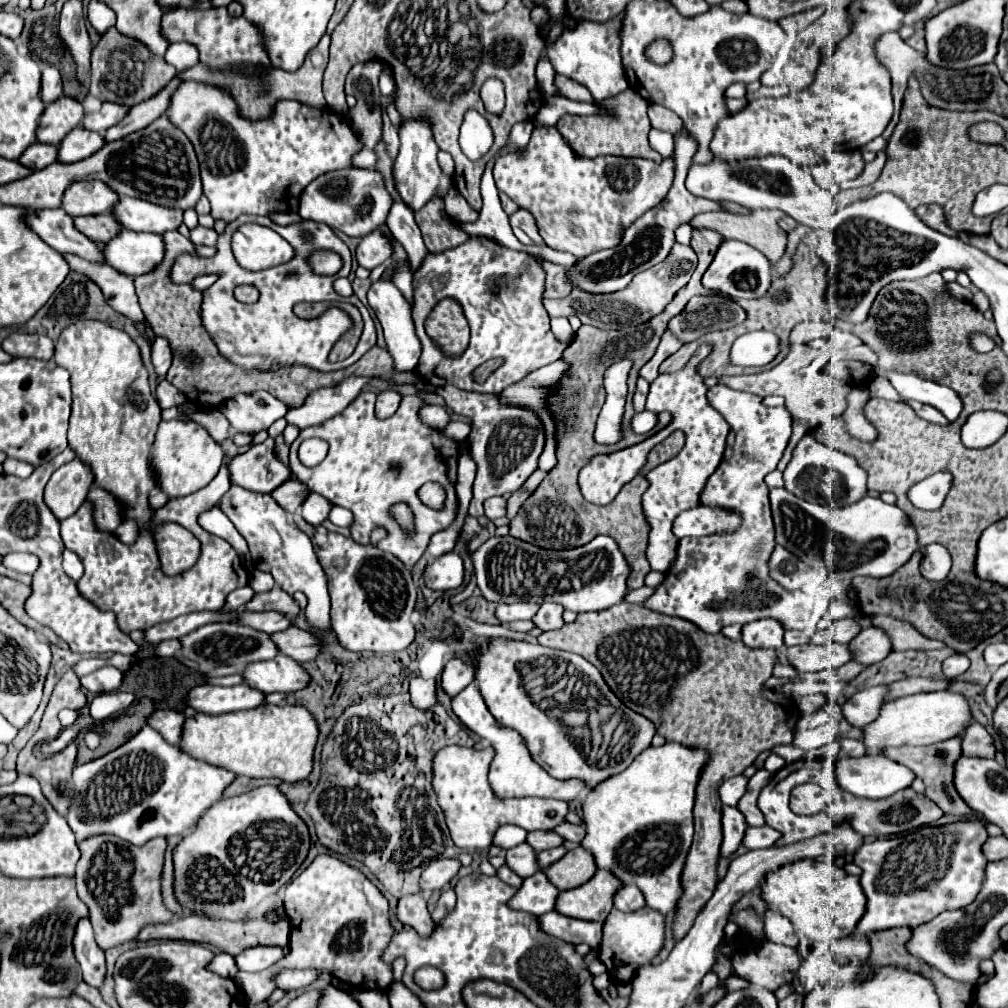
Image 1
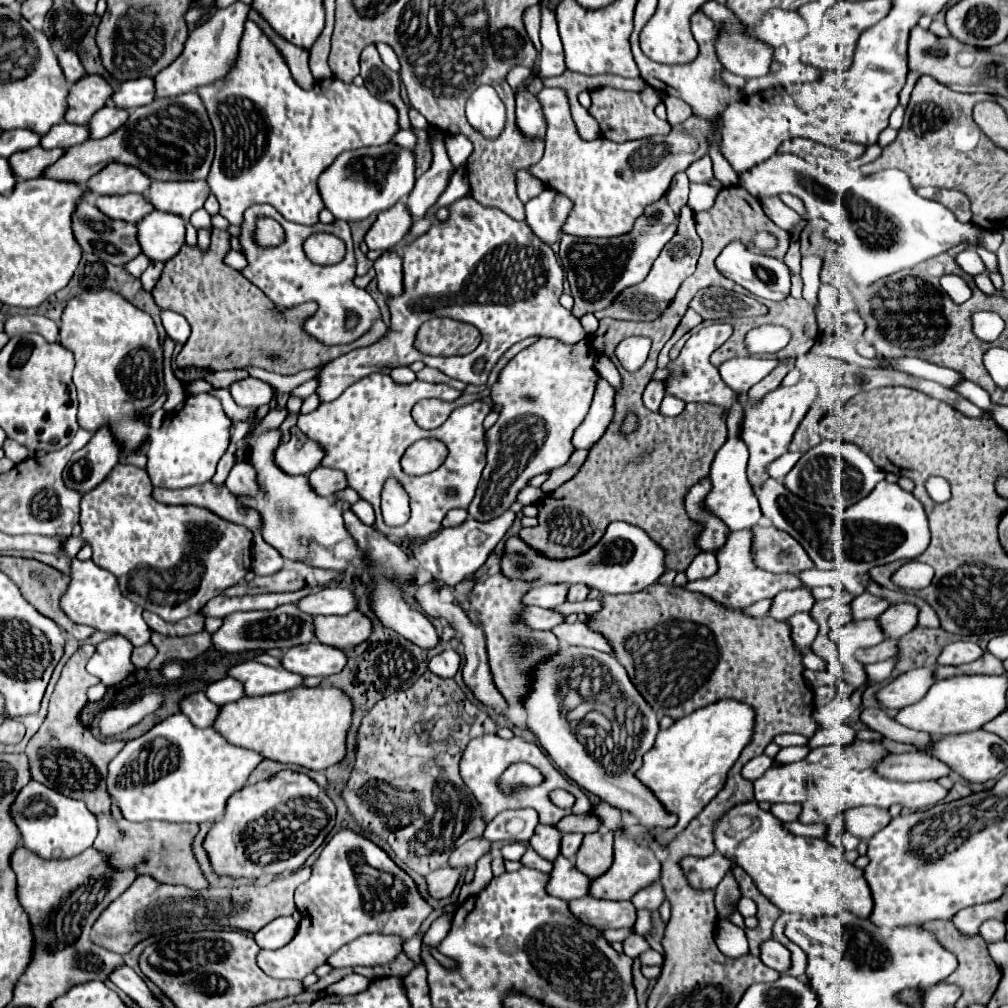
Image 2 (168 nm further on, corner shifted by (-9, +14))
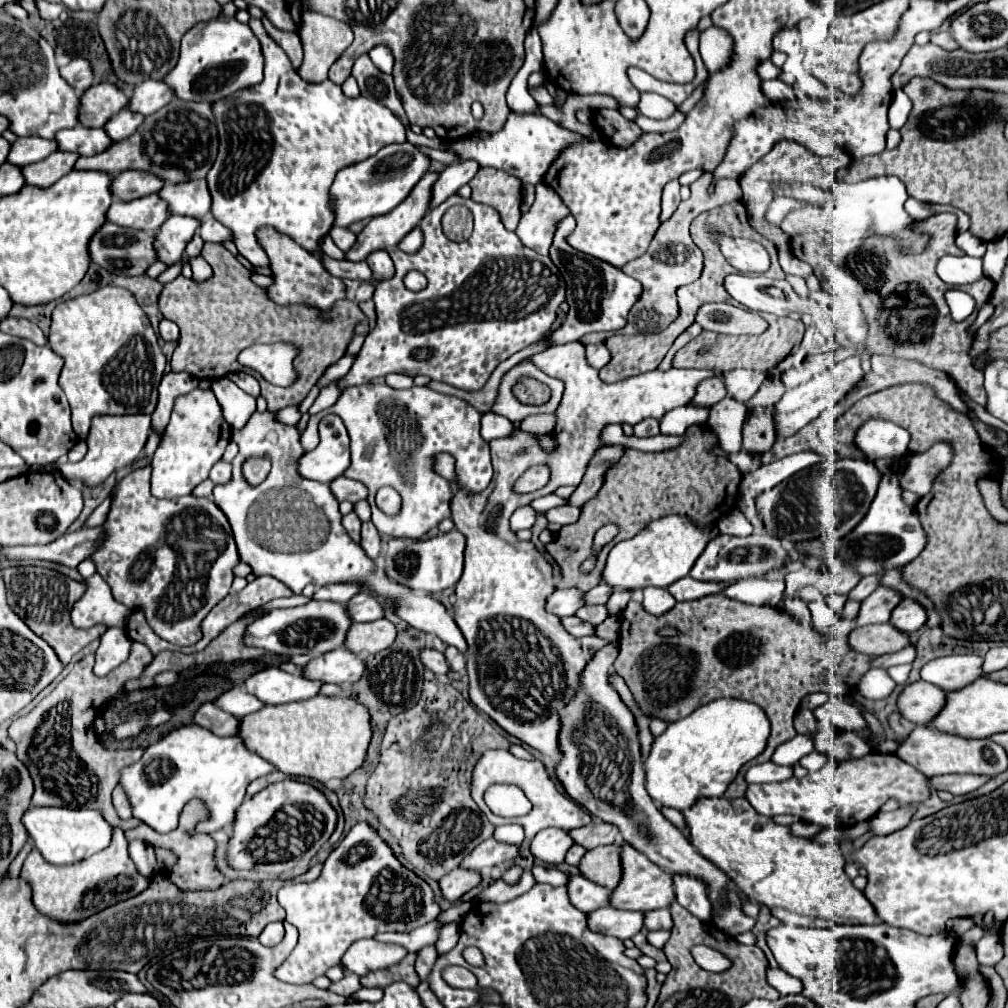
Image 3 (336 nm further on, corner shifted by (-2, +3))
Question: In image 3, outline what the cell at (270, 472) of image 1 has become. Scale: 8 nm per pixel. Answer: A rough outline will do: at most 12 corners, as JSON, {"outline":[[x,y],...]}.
{"outline":[[337,415],[297,461],[305,479],[329,483],[349,467],[349,435]]}

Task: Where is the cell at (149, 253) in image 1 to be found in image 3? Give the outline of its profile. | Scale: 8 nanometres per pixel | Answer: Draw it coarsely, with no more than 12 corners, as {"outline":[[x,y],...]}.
{"outline":[[169,215],[157,229],[157,261],[169,267],[181,259],[199,227],[197,219]]}

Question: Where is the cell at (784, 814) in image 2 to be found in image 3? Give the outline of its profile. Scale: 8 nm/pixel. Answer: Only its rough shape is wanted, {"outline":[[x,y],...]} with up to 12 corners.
{"outline":[[805,821],[791,823],[789,829],[795,837],[817,835],[819,825]]}

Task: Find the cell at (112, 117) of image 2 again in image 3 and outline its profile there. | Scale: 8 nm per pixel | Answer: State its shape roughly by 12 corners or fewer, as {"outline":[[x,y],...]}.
{"outline":[[129,109],[105,123],[111,141],[129,137],[143,121],[143,115]]}

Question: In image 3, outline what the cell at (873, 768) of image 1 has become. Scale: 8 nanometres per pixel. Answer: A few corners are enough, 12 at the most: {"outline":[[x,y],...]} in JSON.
{"outline":[[937,775],[927,779],[937,791],[965,795],[989,777]]}

